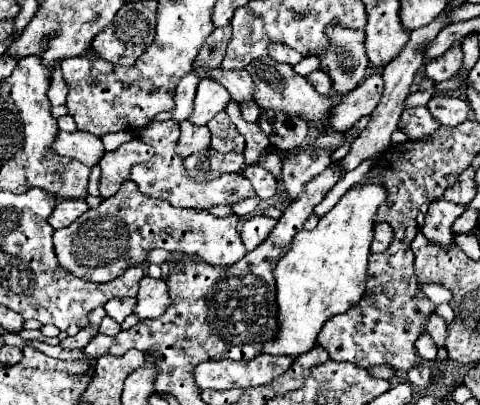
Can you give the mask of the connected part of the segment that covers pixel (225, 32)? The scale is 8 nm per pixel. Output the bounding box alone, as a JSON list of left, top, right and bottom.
[194,26,232,78]

